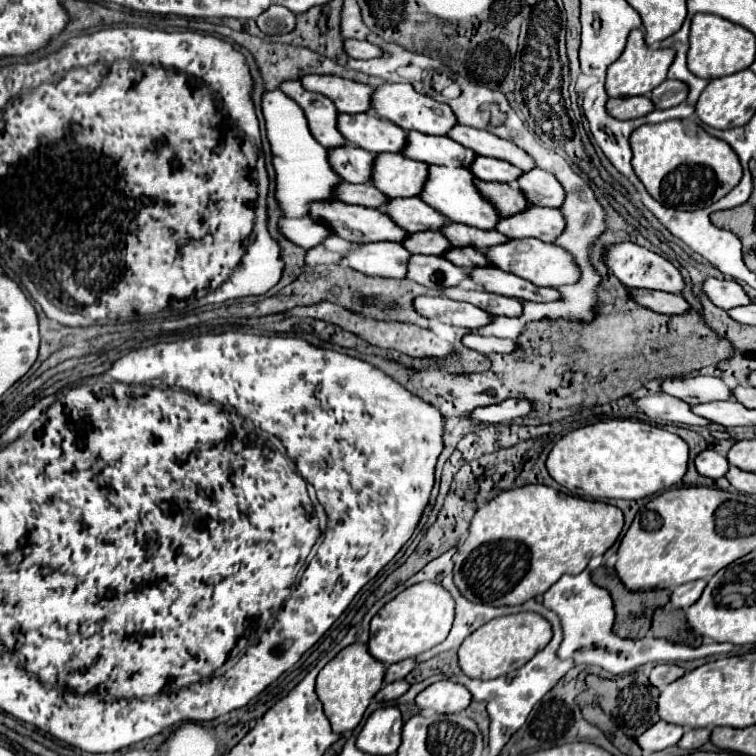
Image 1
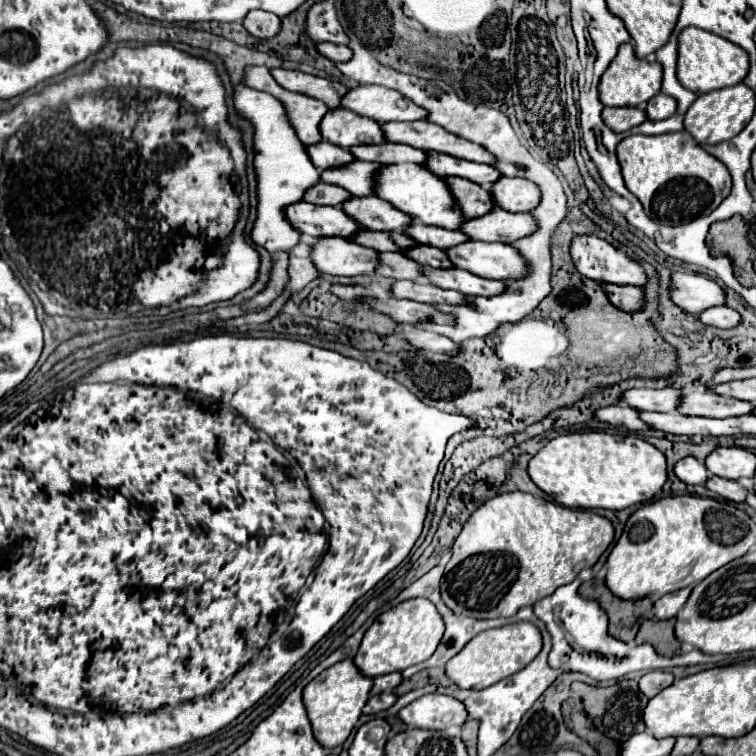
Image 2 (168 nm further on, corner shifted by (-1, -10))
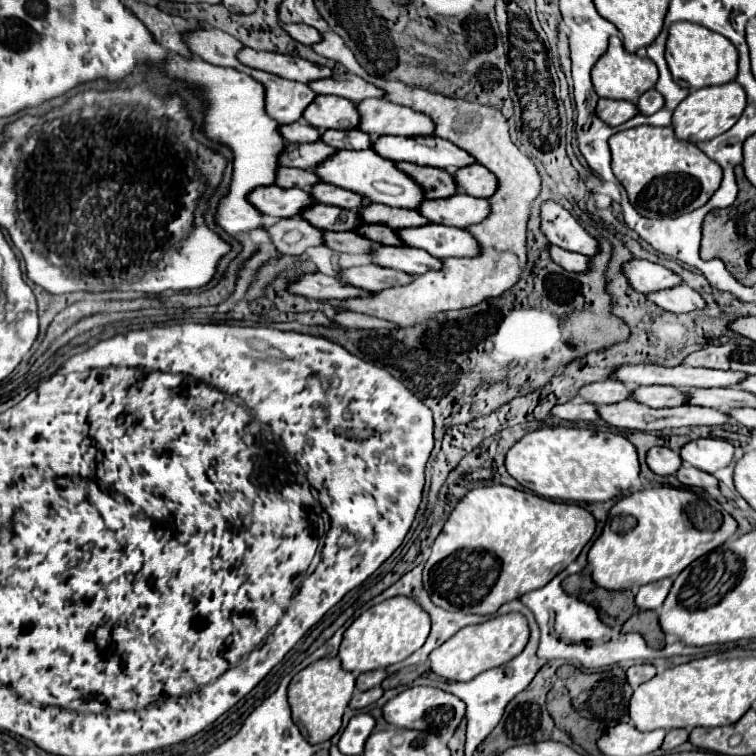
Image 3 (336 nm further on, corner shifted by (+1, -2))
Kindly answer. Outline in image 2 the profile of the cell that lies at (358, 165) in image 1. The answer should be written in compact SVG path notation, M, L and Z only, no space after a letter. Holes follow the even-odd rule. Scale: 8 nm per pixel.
M326 140L318 142L318 146L306 146L306 152L308 152L312 164L316 168L320 168L320 170L344 166L344 164L348 164L348 162L354 160L354 156L346 148L334 146L334 144L326 142Z

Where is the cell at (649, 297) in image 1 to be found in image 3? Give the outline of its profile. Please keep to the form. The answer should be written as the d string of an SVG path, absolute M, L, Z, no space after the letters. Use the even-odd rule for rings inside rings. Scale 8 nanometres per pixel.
M552 246L552 260L556 260L556 264L560 264L564 270L568 272L588 272L590 270L590 260L580 256L580 254L572 254L568 250L560 250L558 246Z

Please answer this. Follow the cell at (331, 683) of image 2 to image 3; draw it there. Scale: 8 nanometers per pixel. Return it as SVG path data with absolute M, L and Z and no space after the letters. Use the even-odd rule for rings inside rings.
M320 658L292 678L288 686L288 702L294 714L294 722L300 726L310 744L326 742L340 730L342 716L348 708L354 686L356 676L342 668L340 658Z

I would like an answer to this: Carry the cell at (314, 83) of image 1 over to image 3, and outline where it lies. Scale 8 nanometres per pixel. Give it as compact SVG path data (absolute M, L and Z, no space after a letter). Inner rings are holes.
M244 48L238 54L238 58L246 66L254 66L258 70L264 70L264 72L270 72L270 74L276 74L280 78L288 78L294 82L302 82L302 84L310 84L314 80L332 76L330 68L318 66L304 58L294 58L294 56L274 54L274 52L258 52L252 48Z

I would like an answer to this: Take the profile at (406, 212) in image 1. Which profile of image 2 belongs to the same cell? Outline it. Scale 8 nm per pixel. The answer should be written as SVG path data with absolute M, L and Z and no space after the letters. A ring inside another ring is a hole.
M350 196L346 202L342 202L342 210L368 230L392 232L392 230L404 230L410 224L410 216L402 214L392 204L376 196L368 196L368 198Z

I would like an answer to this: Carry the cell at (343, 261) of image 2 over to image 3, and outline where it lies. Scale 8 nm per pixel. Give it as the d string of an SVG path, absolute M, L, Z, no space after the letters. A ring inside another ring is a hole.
M286 218L268 228L272 236L272 244L278 248L280 254L300 256L312 246L324 246L324 230L312 226L308 220L300 218Z

